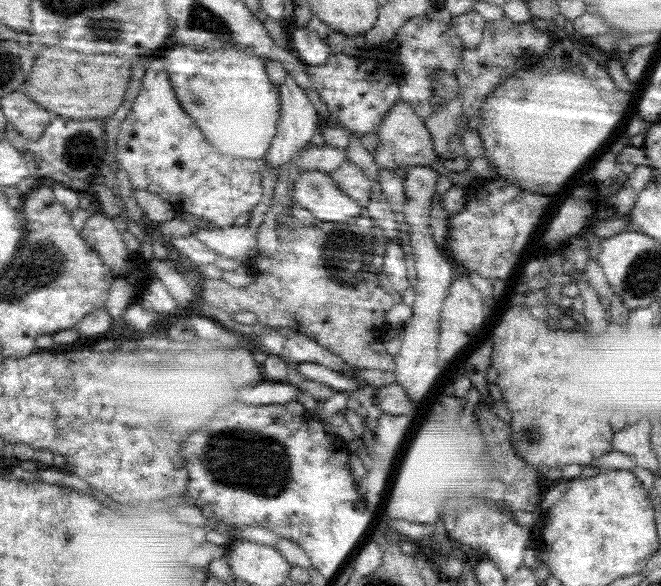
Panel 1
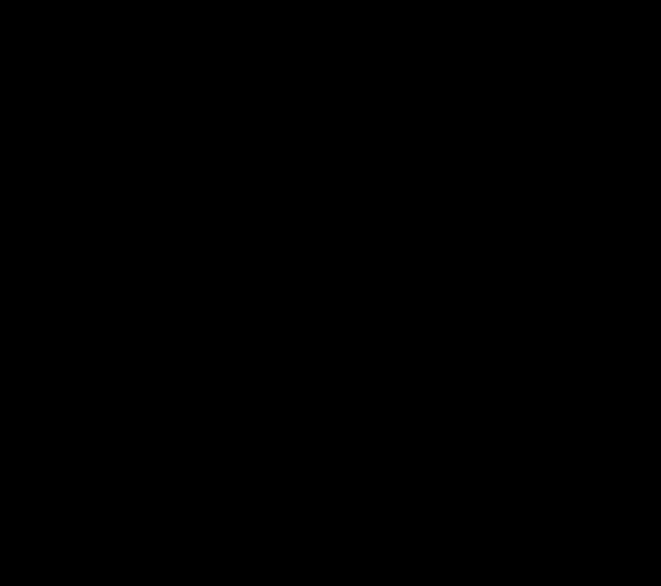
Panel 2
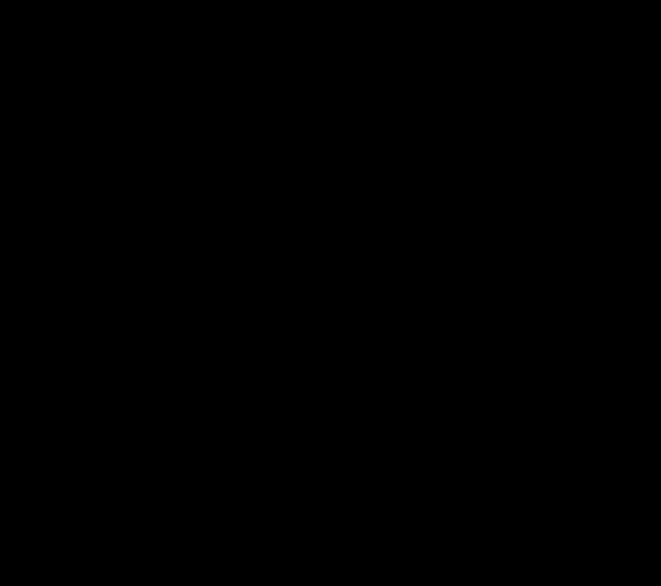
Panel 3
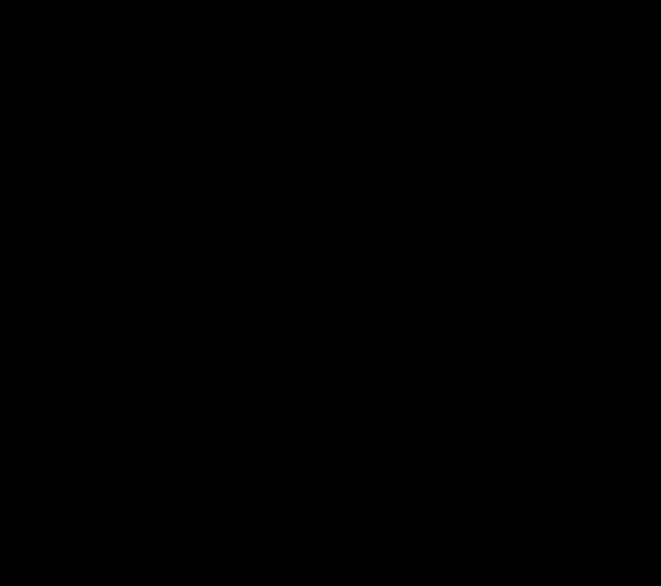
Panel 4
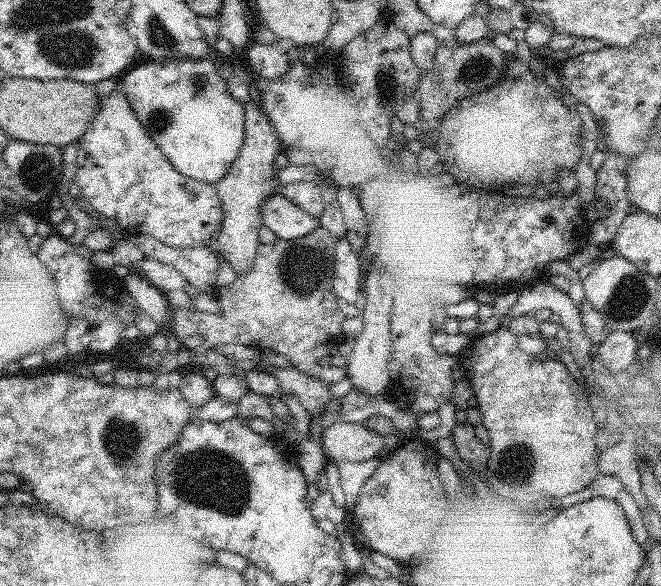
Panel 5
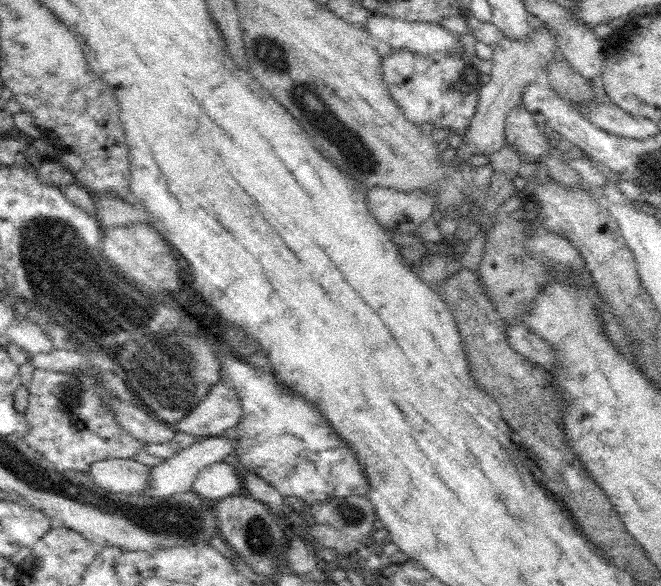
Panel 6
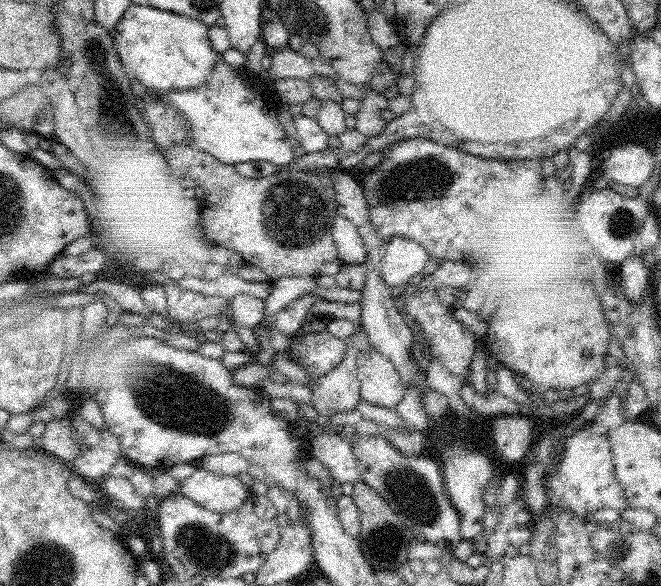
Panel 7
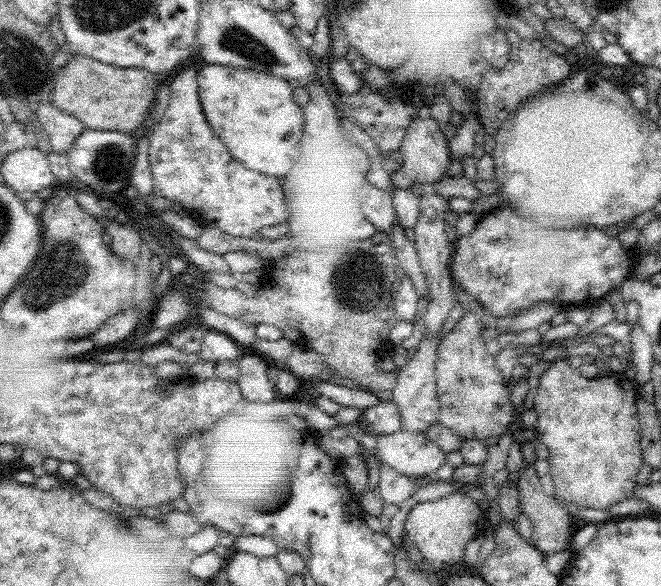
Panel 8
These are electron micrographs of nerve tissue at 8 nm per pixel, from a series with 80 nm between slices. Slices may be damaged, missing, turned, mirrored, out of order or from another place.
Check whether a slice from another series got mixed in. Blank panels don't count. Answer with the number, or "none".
6

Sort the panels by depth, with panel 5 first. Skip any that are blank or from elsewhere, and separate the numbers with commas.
5, 1, 8, 7

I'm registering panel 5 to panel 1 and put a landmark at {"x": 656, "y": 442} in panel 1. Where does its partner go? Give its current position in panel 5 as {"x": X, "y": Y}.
{"x": 635, "y": 464}

